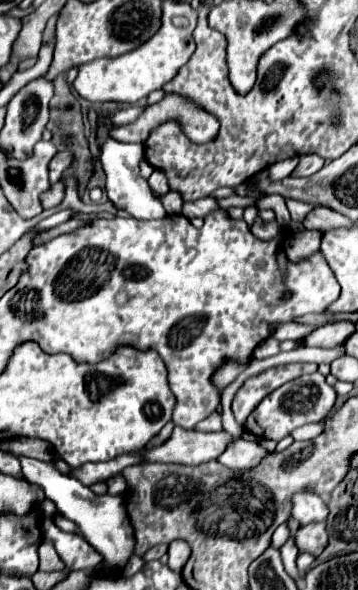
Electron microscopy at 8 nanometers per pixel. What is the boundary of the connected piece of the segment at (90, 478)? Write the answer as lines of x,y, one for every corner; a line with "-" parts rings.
143,451
129,453
129,455
121,455
121,457
115,457
113,461
105,461
105,463
87,463
87,465
81,465
79,469
71,469
65,461
57,459
55,467
65,475
73,473
73,477
77,477
83,485
93,485
97,481
107,481
107,479
115,477
117,473
121,473
125,467
129,467
133,463
139,463
141,455
143,455

